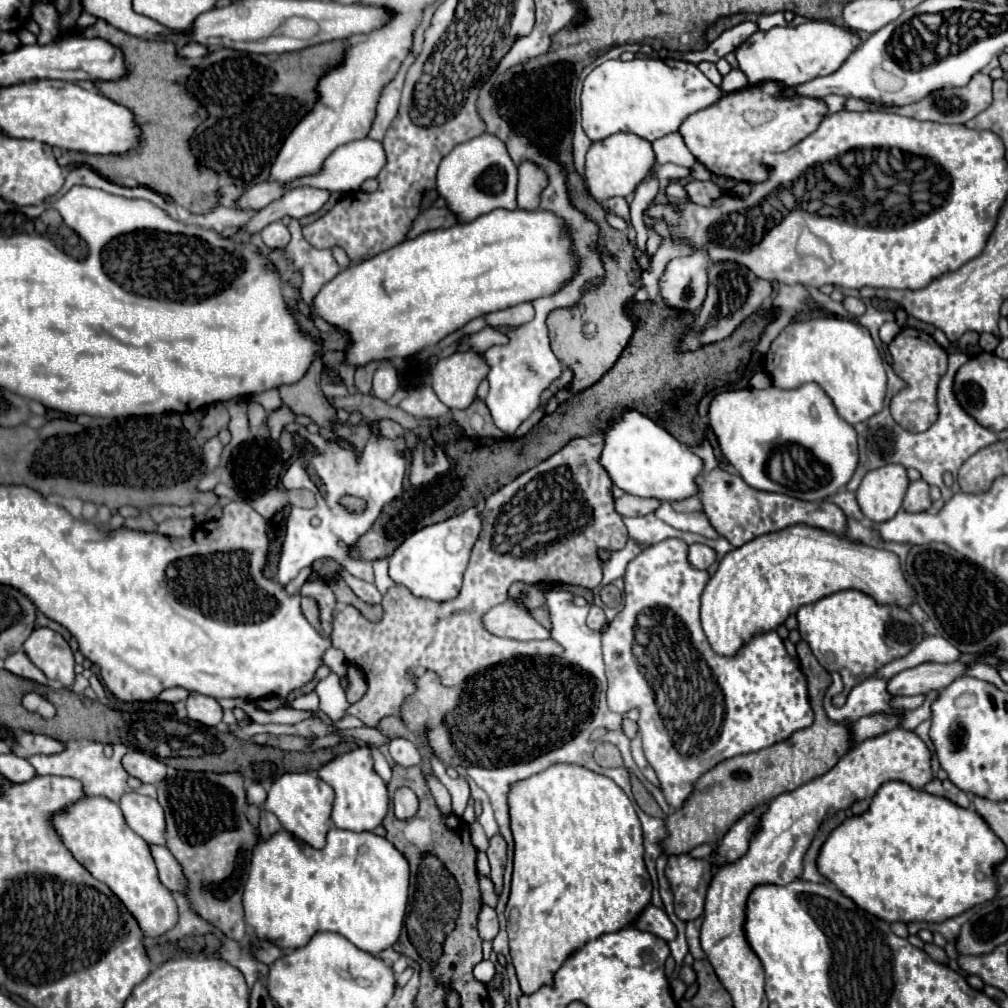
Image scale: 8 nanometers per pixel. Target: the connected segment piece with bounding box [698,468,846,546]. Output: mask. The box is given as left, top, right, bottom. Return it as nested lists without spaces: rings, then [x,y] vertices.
[[[714,468],[710,472],[700,474],[698,486],[700,486],[698,496],[704,504],[704,514],[708,516],[710,524],[718,530],[718,534],[728,538],[728,542],[734,546],[742,546],[754,540],[756,536],[770,534],[792,524],[808,524],[808,526],[816,526],[836,534],[846,532],[846,516],[836,504],[804,502],[786,494],[762,492],[748,486],[738,474],[728,474],[722,468]]]

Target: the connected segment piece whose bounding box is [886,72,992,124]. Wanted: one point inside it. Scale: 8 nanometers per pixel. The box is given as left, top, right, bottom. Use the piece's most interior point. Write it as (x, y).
(958, 105)

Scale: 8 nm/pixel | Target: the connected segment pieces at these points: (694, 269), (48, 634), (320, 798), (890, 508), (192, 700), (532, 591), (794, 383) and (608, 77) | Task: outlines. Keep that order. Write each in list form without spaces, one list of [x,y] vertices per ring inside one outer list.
[[[696,250],[686,258],[674,258],[660,282],[662,302],[674,308],[696,312],[706,298],[708,266],[710,258],[704,254],[704,250]]]
[[[38,628],[28,636],[22,648],[50,680],[58,680],[64,688],[72,688],[76,678],[74,654],[58,632],[50,628]]]
[[[288,772],[282,774],[278,780],[274,780],[268,798],[264,802],[264,808],[272,812],[280,820],[282,828],[288,830],[294,838],[312,848],[322,848],[326,842],[326,834],[330,830],[332,802],[334,802],[334,790],[324,780],[320,780],[310,772]]]
[[[888,464],[868,472],[856,490],[860,510],[874,524],[894,518],[902,506],[908,484],[904,466]]]
[[[192,692],[186,700],[186,710],[190,720],[202,722],[206,726],[218,726],[222,722],[222,708],[216,698]]]
[[[530,586],[528,594],[526,594],[526,602],[524,602],[524,604],[528,604],[528,610],[536,608],[536,606],[542,606],[544,604],[544,594],[546,594],[546,588]]]
[[[816,316],[792,322],[770,346],[766,372],[778,388],[798,388],[808,382],[820,384],[834,400],[838,414],[858,424],[878,414],[886,398],[886,370],[870,332],[854,320],[836,316]]]
[[[634,58],[630,62],[606,60],[584,80],[582,128],[592,142],[616,132],[634,132],[648,142],[678,132],[680,124],[694,112],[712,106],[724,92],[714,86],[696,64],[684,60]]]

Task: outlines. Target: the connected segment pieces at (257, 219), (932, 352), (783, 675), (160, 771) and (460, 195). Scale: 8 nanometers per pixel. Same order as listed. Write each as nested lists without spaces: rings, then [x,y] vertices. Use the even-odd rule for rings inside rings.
[[[312,186],[294,188],[294,190],[286,192],[280,200],[272,202],[264,210],[260,210],[242,230],[246,230],[248,234],[254,234],[254,232],[260,232],[270,222],[282,220],[284,216],[304,218],[308,214],[318,212],[326,204],[328,198],[330,198],[330,192],[320,190],[320,188],[312,188]]]
[[[902,328],[888,344],[888,350],[892,356],[894,372],[906,382],[906,388],[900,390],[890,402],[892,418],[908,432],[924,432],[938,418],[936,386],[940,376],[946,372],[946,350],[930,334],[914,328]]]
[[[668,538],[664,542],[652,544],[648,548],[644,548],[626,568],[626,588],[624,588],[624,608],[618,612],[618,616],[610,622],[608,630],[602,634],[602,652],[604,652],[604,664],[606,664],[606,676],[608,676],[608,706],[612,712],[618,714],[626,714],[626,710],[630,708],[638,708],[640,710],[640,720],[638,720],[638,728],[640,728],[640,736],[644,740],[644,754],[646,760],[650,762],[650,766],[656,770],[662,792],[666,796],[666,802],[670,804],[670,808],[678,810],[680,806],[684,806],[684,802],[692,796],[694,784],[698,782],[698,778],[702,774],[706,774],[710,768],[714,768],[716,764],[720,764],[722,760],[728,760],[732,756],[740,756],[740,754],[750,754],[750,752],[758,752],[762,748],[768,748],[776,742],[782,742],[786,738],[790,738],[796,730],[802,730],[806,726],[812,724],[814,720],[814,712],[810,706],[810,698],[808,698],[808,680],[802,672],[800,660],[792,658],[786,648],[782,638],[770,630],[770,632],[762,632],[762,634],[754,634],[750,642],[746,642],[742,646],[742,650],[738,650],[732,658],[728,656],[720,656],[712,650],[702,624],[700,624],[700,594],[704,590],[704,586],[708,584],[710,574],[706,570],[696,570],[690,562],[688,562],[688,544],[684,540],[678,538]]]
[[[132,750],[124,756],[122,760],[126,772],[142,782],[148,782],[148,784],[158,784],[166,778],[166,770],[168,766],[162,764],[160,760],[152,758],[150,754],[144,754],[144,752],[138,752],[138,750]]]
[[[480,134],[468,142],[458,144],[438,168],[438,194],[446,198],[448,208],[460,222],[472,222],[496,208],[516,208],[516,164],[512,162],[506,144],[494,134]]]

